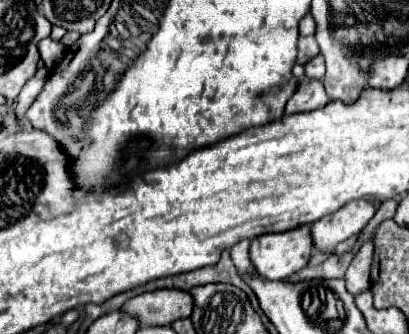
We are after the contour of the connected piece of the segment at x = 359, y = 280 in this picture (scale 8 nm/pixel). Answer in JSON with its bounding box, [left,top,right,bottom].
[345,241,373,297]

